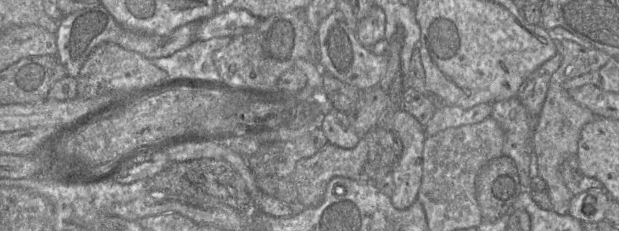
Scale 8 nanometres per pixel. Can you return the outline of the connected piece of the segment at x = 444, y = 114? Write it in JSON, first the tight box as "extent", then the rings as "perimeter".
{"extent":[425,104,492,138],"perimeter":[[[438,104],[438,107],[425,126],[426,138],[437,133],[463,125],[476,124],[490,117],[492,104],[478,104],[470,109],[463,109],[457,106]]]}

